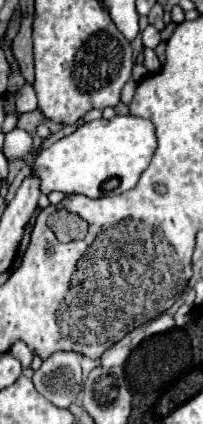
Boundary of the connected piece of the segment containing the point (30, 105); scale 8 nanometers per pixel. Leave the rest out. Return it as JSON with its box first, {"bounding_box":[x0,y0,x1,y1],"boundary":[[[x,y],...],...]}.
{"bounding_box":[16,83,37,114],"boundary":[[[26,83],[16,95],[16,111],[19,114],[37,109],[37,96],[31,84]]]}

